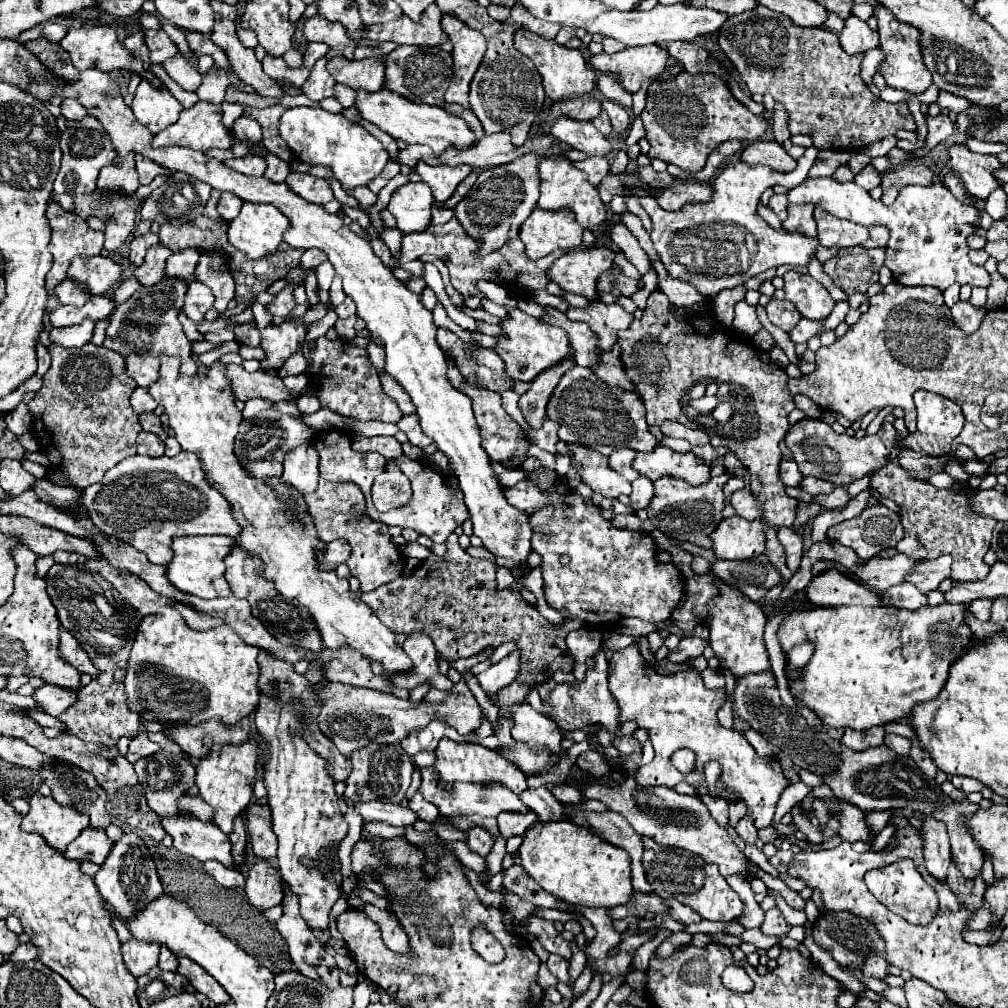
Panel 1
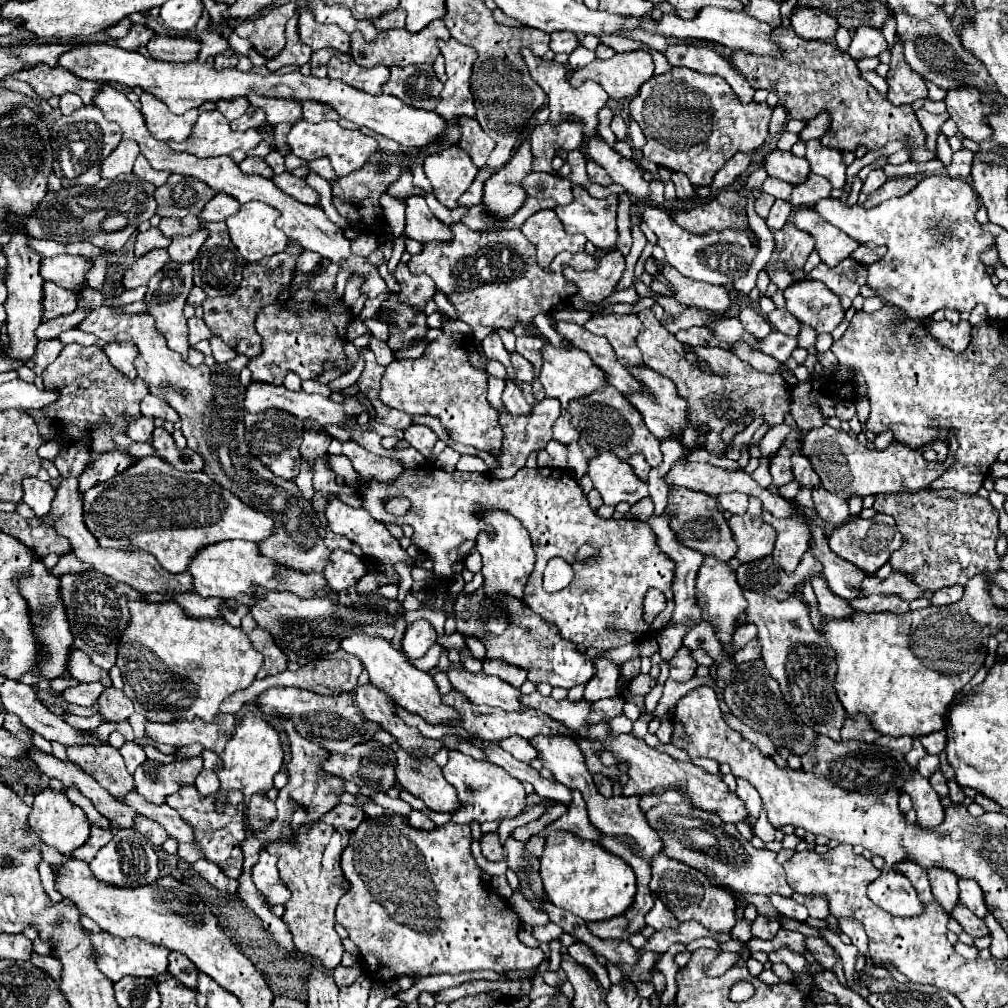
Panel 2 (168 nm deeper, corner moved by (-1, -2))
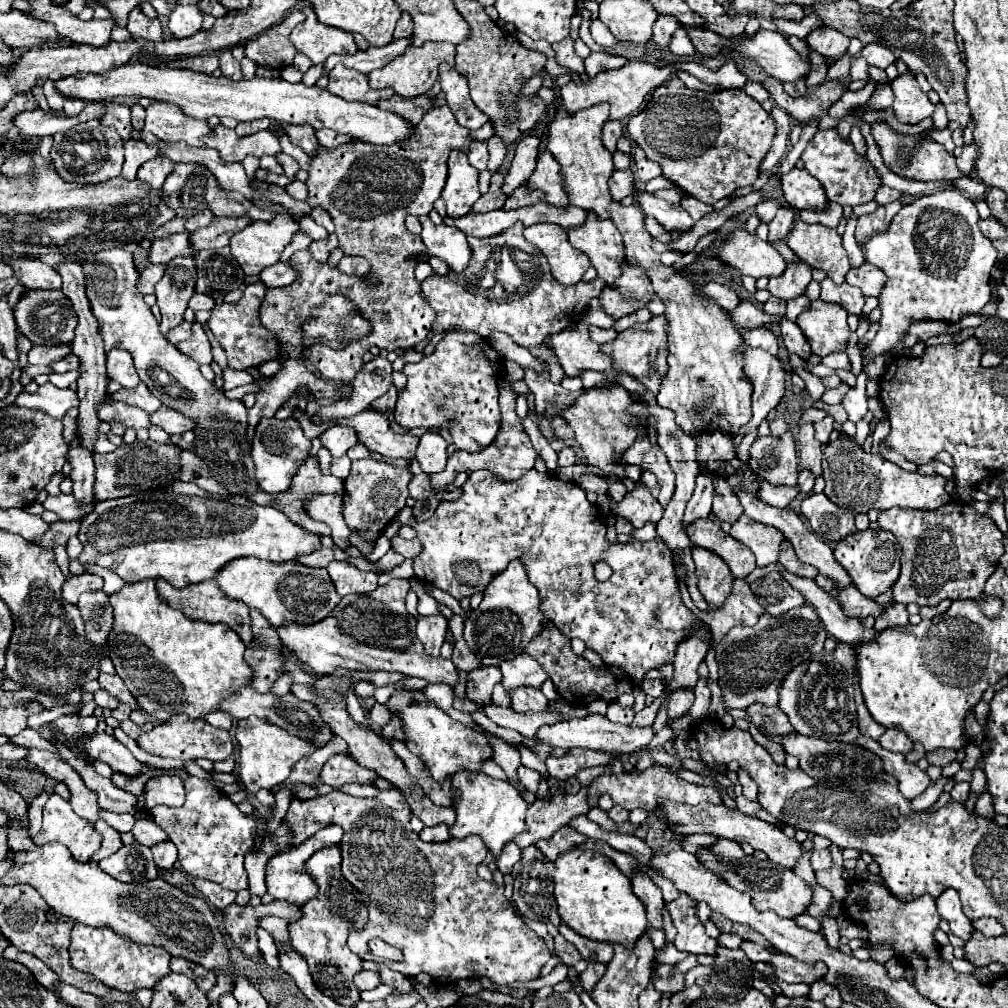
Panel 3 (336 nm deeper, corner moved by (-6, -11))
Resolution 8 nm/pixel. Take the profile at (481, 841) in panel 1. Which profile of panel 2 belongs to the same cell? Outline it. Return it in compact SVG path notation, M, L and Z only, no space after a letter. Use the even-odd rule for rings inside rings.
M485 833L479 843L481 843L483 855L485 855L489 861L499 861L499 859L503 859L503 847L501 847L501 843L499 843L497 833Z

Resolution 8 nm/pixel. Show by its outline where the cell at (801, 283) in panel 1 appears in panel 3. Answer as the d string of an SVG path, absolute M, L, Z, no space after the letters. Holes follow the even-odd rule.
M816 300L810 304L810 310L798 316L796 324L808 338L812 352L820 358L842 352L850 338L850 328L846 324L848 312L842 306Z

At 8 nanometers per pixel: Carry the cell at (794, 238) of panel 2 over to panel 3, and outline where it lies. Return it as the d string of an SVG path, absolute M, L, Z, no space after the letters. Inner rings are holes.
M804 262L800 264L788 264L784 274L780 278L770 278L768 292L782 300L794 300L804 294L806 286L812 280L812 268Z

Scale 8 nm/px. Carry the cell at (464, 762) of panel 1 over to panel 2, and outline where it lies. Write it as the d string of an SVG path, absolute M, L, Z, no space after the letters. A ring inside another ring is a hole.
M449 751L449 761L443 767L443 777L457 789L459 801L465 803L459 811L453 813L455 823L471 823L471 821L497 821L505 817L519 815L527 805L527 793L523 789L523 783L515 777L511 777L503 767L491 763L491 761L479 761L471 755L465 755L461 751ZM467 787L473 789L473 793L467 795Z

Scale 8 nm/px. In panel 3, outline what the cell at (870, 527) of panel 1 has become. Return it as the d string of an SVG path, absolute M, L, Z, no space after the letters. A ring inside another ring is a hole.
M884 530L854 532L836 544L834 556L844 566L844 570L850 574L852 584L868 598L876 598L888 588L892 588L900 574L902 550L892 532L884 532Z

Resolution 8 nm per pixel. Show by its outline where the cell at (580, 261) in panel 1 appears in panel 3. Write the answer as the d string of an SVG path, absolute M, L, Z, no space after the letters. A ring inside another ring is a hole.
M624 264L618 288L604 288L604 292L600 294L600 302L604 312L618 320L640 308L646 308L652 296L654 288L650 284L650 278L646 276L646 270L634 264Z

